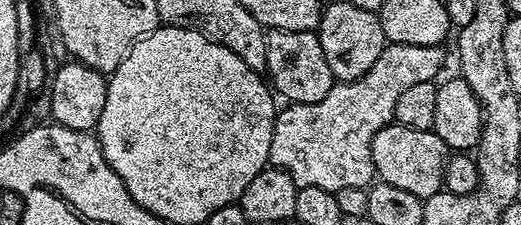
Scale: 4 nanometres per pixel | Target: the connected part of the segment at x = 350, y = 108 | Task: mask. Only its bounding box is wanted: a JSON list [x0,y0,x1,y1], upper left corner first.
[269,43,443,194]

